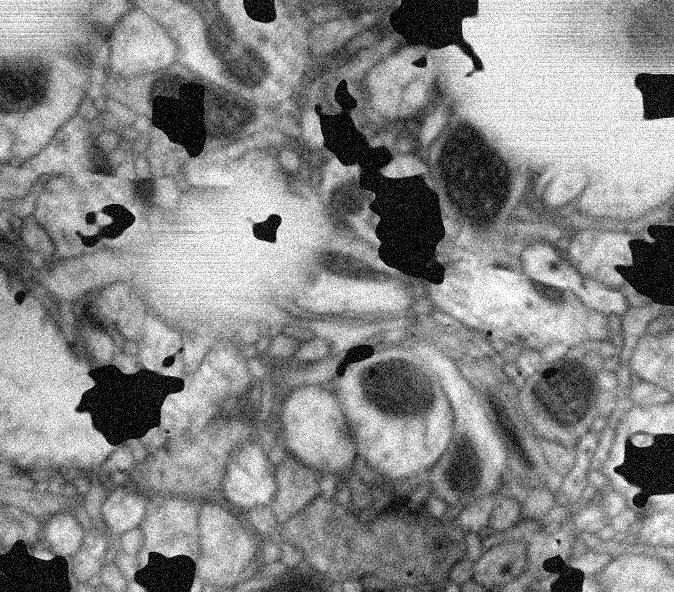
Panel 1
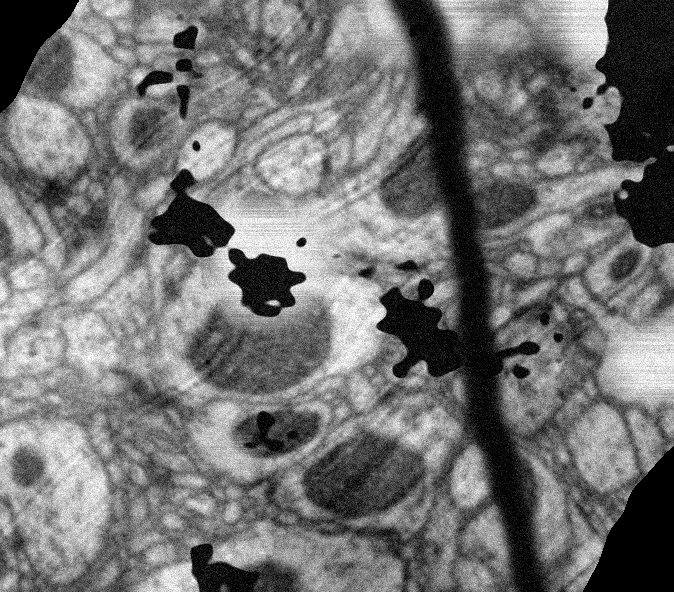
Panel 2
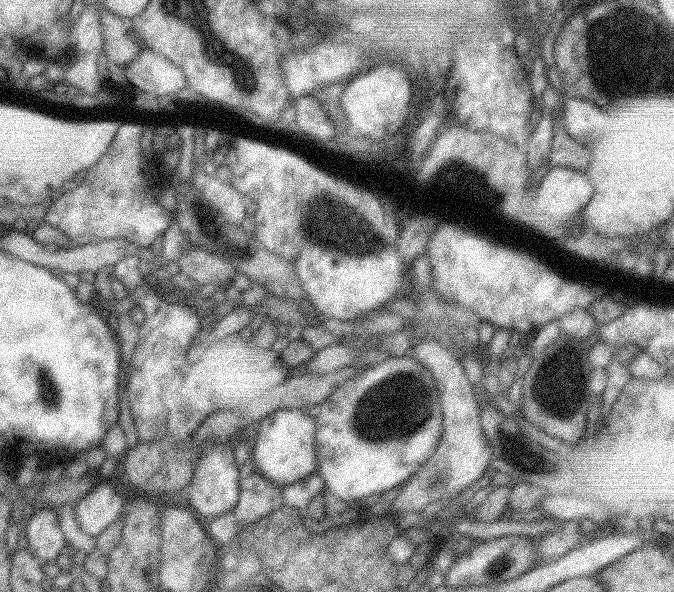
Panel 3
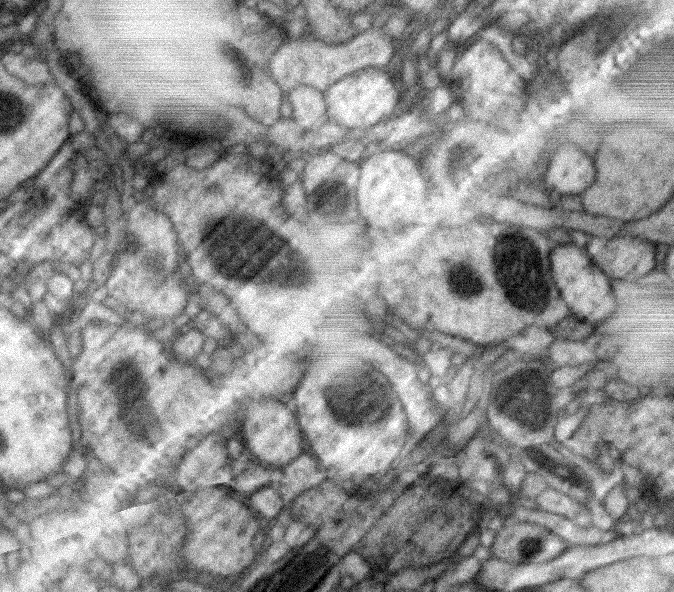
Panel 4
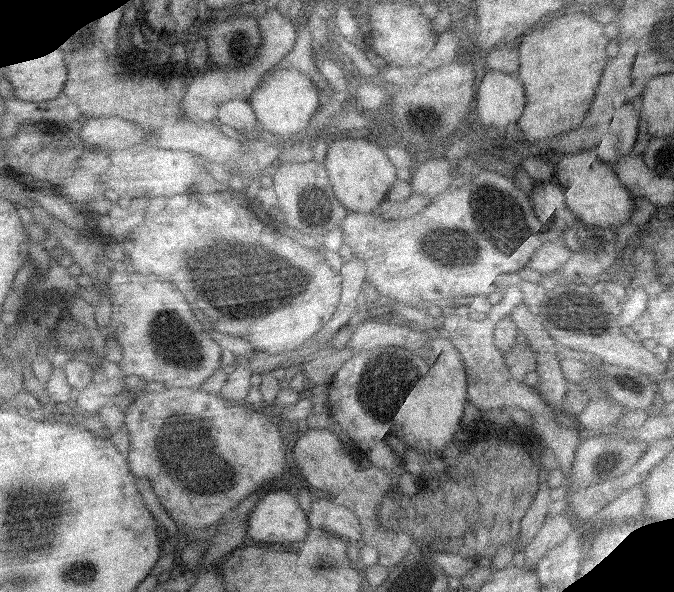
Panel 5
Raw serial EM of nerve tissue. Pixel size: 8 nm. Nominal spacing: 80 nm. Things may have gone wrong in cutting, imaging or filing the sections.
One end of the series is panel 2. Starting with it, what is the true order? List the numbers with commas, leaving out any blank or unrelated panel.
2, 5, 4, 3, 1

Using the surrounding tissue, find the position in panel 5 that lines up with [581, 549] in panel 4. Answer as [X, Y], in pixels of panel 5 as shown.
[647, 447]

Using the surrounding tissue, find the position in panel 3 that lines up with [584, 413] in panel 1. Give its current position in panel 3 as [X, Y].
[578, 395]

